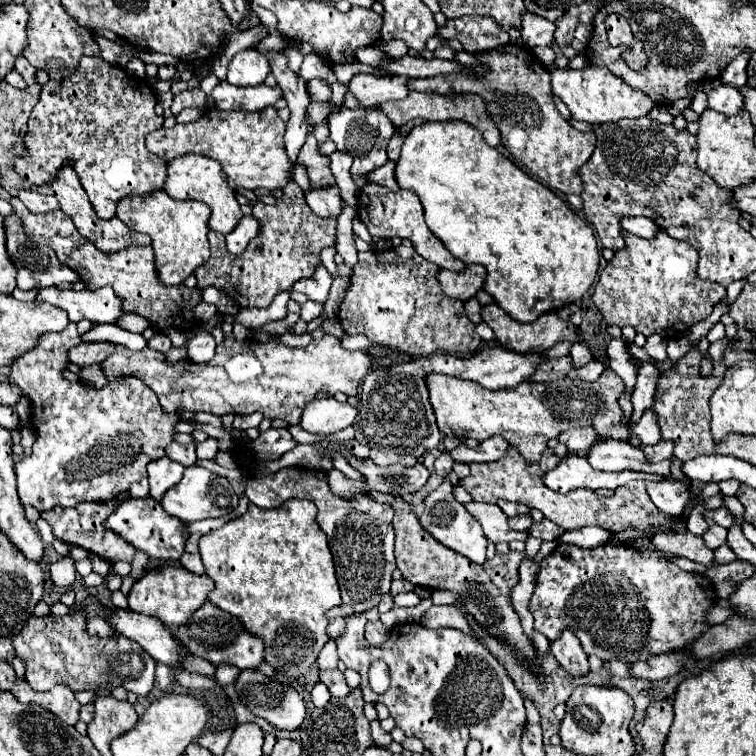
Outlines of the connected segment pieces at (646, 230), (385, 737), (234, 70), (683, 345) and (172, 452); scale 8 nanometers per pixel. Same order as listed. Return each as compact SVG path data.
M623 217L621 227L625 231L629 231L633 235L639 235L639 237L645 237L645 239L655 237L655 233L659 231L657 223L651 221L649 217Z
M378 719L370 723L370 728L373 741L377 746L386 747L392 743L391 734L383 730Z
M247 49L237 53L229 63L227 83L237 87L249 87L249 85L261 85L269 73L269 61L259 51Z
M685 335L670 339L667 344L667 354L671 361L678 361L691 349L691 342Z
M173 441L171 445L167 445L167 457L173 459L173 461L177 461L177 463L181 463L181 465L185 465L185 467L189 467L189 465L193 465L195 459L197 459L197 455L195 455L195 445L193 445L193 443L181 445L181 443L175 443L175 441Z

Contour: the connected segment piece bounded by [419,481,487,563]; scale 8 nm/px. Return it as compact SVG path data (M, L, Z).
M443 481L433 493L429 493L425 497L425 511L421 513L419 521L439 543L443 543L449 549L461 553L463 557L471 559L473 563L483 563L485 561L487 539L483 537L481 525L479 525L479 521L475 521L475 517L471 517L471 513L467 513L465 505L455 501L455 497L451 495L451 483Z

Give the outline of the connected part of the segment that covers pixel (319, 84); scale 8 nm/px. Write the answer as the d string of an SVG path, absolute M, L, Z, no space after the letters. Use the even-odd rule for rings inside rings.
M311 79L309 83L309 97L311 101L317 101L317 103L325 103L325 101L331 101L331 85L323 79Z

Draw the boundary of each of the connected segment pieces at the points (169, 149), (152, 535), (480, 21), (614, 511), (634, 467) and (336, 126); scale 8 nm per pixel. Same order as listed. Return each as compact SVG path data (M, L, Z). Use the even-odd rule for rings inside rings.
M207 107L199 121L175 125L171 129L157 129L155 133L147 135L147 149L159 155L163 161L171 161L185 153L197 153L211 157L221 163L227 183L237 191L239 187L245 189L279 189L287 181L291 181L289 171L293 165L285 153L283 145L285 121L277 115L275 107L265 107L261 111L223 111L215 107Z
M129 499L119 505L109 517L107 517L107 529L119 533L125 541L135 545L137 549L145 551L151 559L179 559L183 555L185 541L189 539L187 525L179 519L171 517L163 511L163 507L153 499Z
M467 15L459 19L449 19L443 29L439 29L443 39L459 39L467 53L477 53L483 49L493 49L509 43L509 33L493 21L493 17Z
M509 447L509 453L493 463L473 463L471 475L461 481L461 485L467 489L467 493L473 497L473 501L483 501L483 503L497 503L499 499L507 501L517 501L531 505L533 509L539 509L545 519L557 523L563 529L579 529L585 525L599 525L611 533L617 533L625 527L637 527L637 529L649 529L651 525L669 525L675 517L667 517L665 513L659 513L655 509L653 501L649 499L645 491L645 483L641 479L629 481L627 485L621 485L615 489L613 497L599 497L595 491L587 489L573 489L571 493L555 493L553 489L547 489L543 485L544 470L550 470L557 466L561 457L553 453L553 449L547 448L543 457L538 463L527 463L519 453Z
M601 441L595 443L589 453L589 463L599 471L645 471L645 473L661 473L669 475L671 461L649 463L643 457L643 447L635 447L631 441Z
M339 107L329 115L329 131L331 139L335 141L339 151L347 151L353 155L353 167L351 167L351 177L359 189L363 189L369 181L369 173L377 167L381 167L387 161L387 143L395 135L395 127L391 121L379 111L379 109L347 109Z

